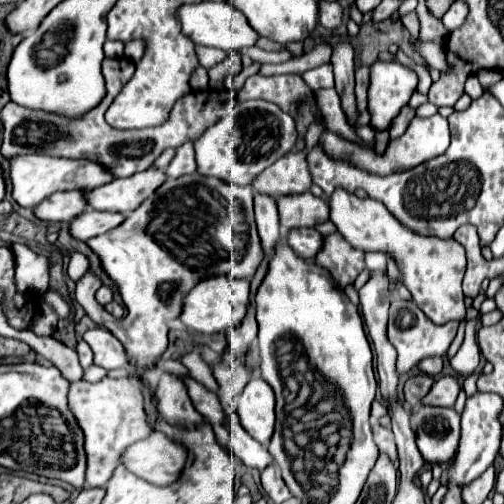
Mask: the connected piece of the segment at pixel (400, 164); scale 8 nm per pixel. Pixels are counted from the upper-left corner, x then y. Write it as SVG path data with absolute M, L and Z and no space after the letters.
M439 113L433 117L427 117L427 119L415 117L411 121L411 125L407 127L407 131L389 143L389 147L383 155L377 155L373 149L349 143L349 141L345 141L345 139L337 137L335 133L329 133L329 131L325 131L321 135L319 143L323 143L323 149L329 155L333 155L335 159L345 159L345 161L351 159L349 163L355 163L357 167L361 167L365 171L371 171L375 175L391 175L391 173L399 173L399 171L407 171L411 167L417 167L419 163L429 161L429 159L445 153L449 147L449 127L447 127L447 119L443 119Z

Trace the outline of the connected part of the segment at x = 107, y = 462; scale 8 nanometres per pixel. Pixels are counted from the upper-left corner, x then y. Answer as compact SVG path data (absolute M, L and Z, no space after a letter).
M103 377L99 383L71 381L67 399L69 399L67 407L71 407L71 413L77 419L77 425L85 437L83 443L83 447L87 449L85 487L103 487L109 481L113 469L117 467L117 459L127 449L127 445L145 437L141 395L127 377L123 379Z

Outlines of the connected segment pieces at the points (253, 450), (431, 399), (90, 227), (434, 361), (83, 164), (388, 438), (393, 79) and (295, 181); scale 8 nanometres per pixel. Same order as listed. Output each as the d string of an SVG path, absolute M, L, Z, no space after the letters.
M223 407L229 419L229 433L233 439L233 453L251 469L259 469L263 471L267 465L273 463L273 457L269 455L267 447L257 443L239 423L239 415L235 407Z
M443 375L433 383L433 387L427 393L427 397L423 399L423 403L425 405L439 405L439 407L453 407L459 391L461 391L459 377L457 375Z
M83 211L81 215L77 215L71 223L69 223L69 233L79 239L79 241L87 241L91 237L103 235L109 229L117 227L123 223L123 215L121 213L107 213L107 211Z
M427 357L427 359L421 361L419 369L421 369L423 373L427 373L427 375L437 377L437 375L441 373L441 369L443 369L443 359L441 359L441 357Z
M17 155L7 159L9 161L9 181L11 181L11 197L21 205L33 209L39 205L47 195L55 191L71 191L71 189L89 189L99 187L99 183L109 183L113 177L107 175L99 165L87 161L73 161L73 159L59 159L49 155Z
M379 423L373 425L373 435L375 435L375 445L379 447L381 453L387 453L389 459L395 463L397 461L397 447L395 447L395 439L391 429L381 427Z
M375 61L369 75L369 113L375 131L387 131L391 121L409 103L419 79L399 61Z
M289 151L283 159L263 169L251 187L261 195L271 197L309 191L311 175L307 171L305 151Z

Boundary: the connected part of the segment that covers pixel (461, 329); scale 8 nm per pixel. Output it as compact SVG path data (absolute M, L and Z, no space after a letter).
M465 318L463 320L461 320L459 323L456 337L453 340L453 342L451 343L451 345L447 351L447 357L450 357L449 359L451 359L457 353L457 351L459 350L459 348L461 347L461 345L463 343L464 336L465 336L466 323L467 323L467 320Z

